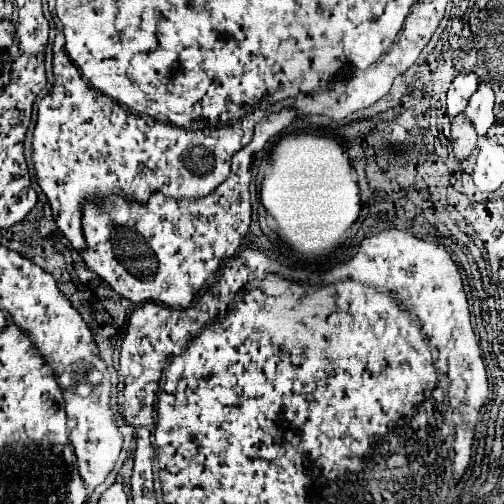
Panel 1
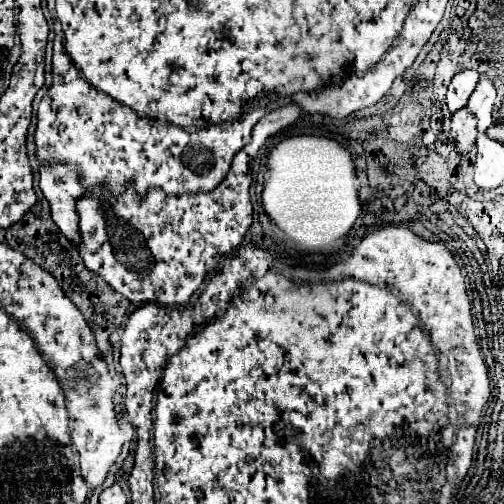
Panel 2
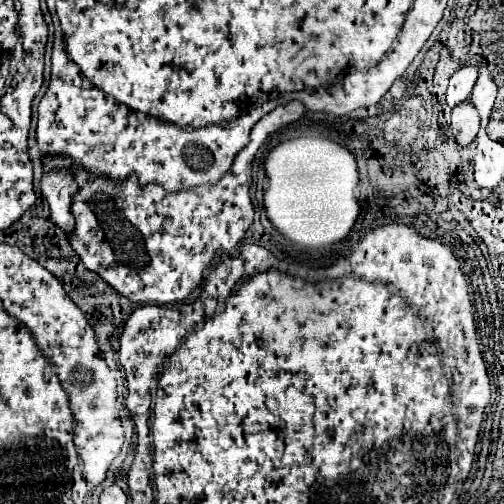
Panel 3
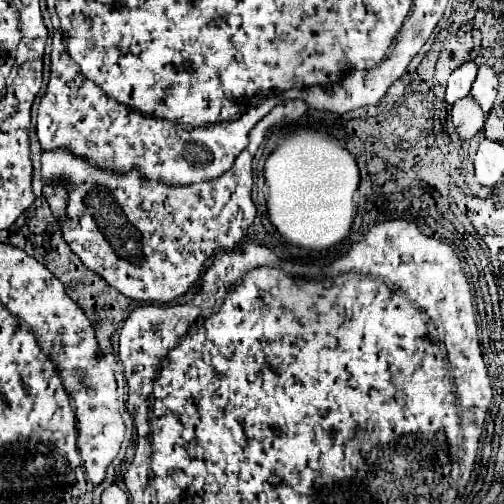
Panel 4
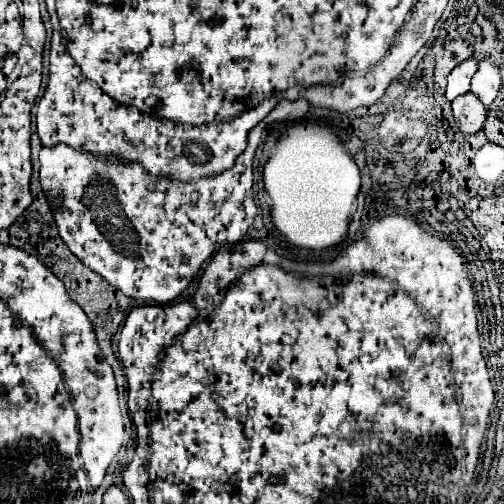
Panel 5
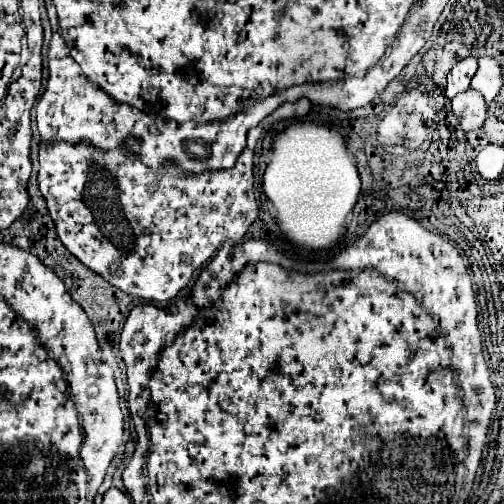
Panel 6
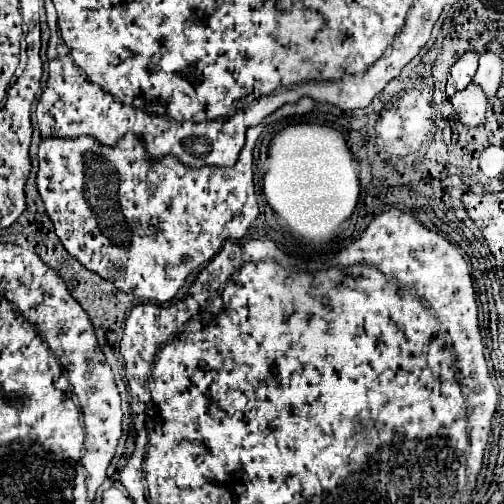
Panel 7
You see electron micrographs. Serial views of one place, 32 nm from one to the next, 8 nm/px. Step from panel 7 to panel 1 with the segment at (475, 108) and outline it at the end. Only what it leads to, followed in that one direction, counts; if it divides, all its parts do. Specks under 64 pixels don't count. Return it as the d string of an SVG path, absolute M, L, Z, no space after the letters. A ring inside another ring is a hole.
M458 114L452 120L452 148L458 162L466 160L472 154L472 150L476 148L476 140L478 136L472 130L472 124L464 118L464 114Z

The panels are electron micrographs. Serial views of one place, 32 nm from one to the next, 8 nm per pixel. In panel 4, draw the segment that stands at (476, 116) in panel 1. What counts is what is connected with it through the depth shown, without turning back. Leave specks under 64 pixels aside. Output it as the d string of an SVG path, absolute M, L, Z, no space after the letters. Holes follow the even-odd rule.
M480 66L470 94L480 104L484 116L488 116L490 110L492 110L492 102L496 98L496 90L498 90L498 80L496 80L494 70L490 66Z

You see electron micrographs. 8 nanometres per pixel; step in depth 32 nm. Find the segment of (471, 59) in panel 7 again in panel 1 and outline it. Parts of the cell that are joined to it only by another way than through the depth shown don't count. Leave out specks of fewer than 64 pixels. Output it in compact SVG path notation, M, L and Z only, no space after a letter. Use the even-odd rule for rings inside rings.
M458 74L448 88L448 116L458 116L468 106L472 92L478 88L476 74Z

